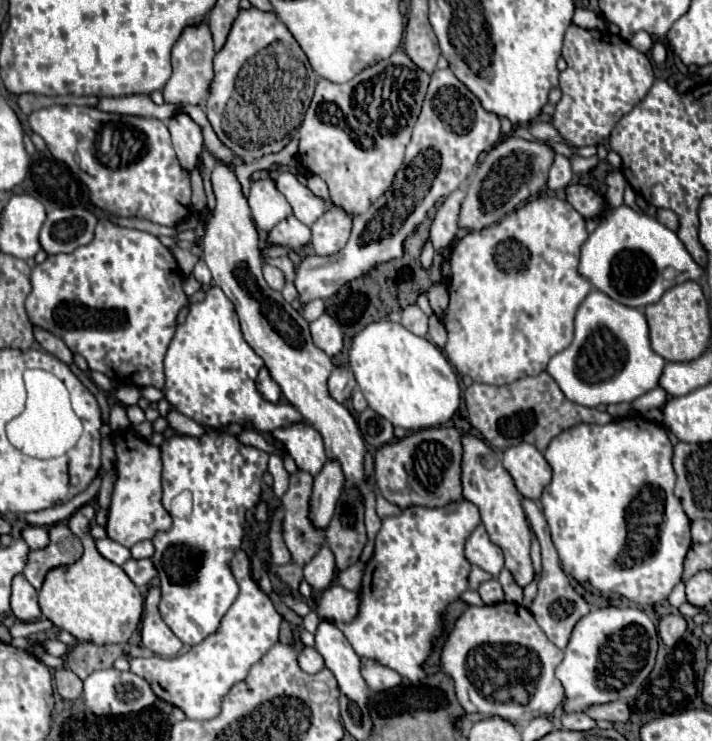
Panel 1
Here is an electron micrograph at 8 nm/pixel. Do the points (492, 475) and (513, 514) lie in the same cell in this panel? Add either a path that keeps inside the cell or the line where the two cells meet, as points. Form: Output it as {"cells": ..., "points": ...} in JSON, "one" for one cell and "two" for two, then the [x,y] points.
{"cells":"one","points":[[510,514]]}

